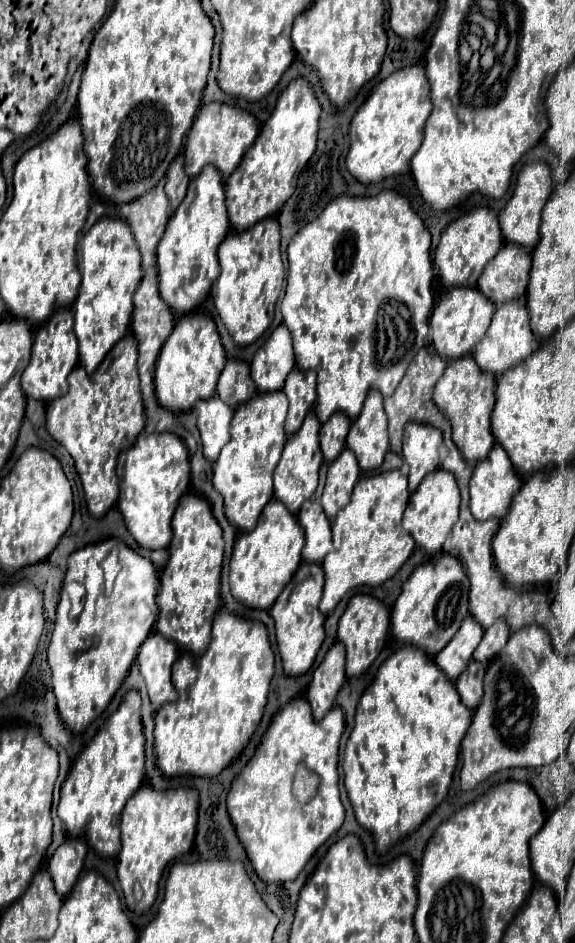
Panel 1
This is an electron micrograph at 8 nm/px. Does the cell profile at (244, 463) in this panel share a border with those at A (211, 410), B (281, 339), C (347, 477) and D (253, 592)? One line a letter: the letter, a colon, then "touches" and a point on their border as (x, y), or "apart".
A: touches (230, 436)
B: touches (269, 391)
C: apart
D: touches (258, 518)

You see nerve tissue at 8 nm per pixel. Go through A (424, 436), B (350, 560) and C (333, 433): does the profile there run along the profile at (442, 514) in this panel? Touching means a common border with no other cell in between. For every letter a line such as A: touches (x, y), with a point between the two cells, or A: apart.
A: touches (423, 479)
B: touches (401, 525)
C: apart

